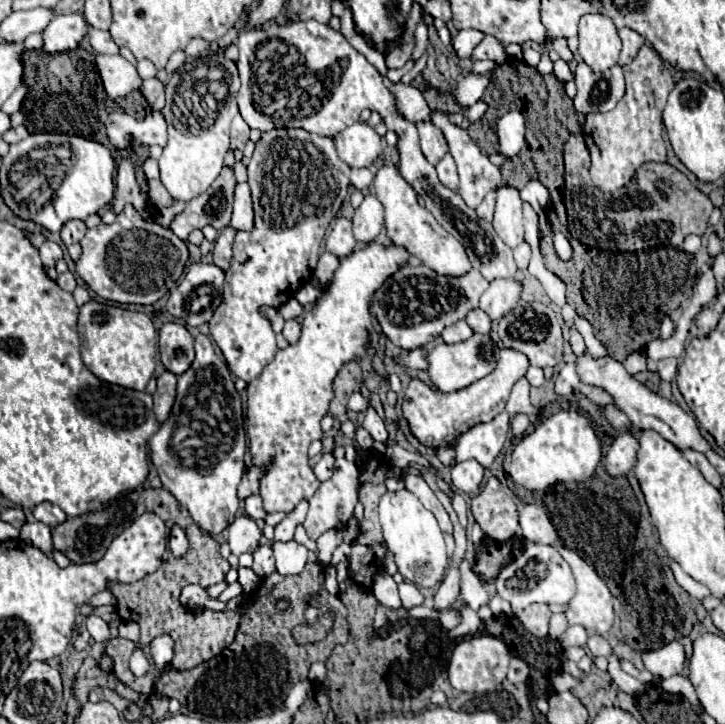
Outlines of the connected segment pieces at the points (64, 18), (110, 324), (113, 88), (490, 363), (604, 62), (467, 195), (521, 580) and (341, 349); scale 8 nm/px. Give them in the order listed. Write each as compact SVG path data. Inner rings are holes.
M59 14L41 32L43 52L57 54L75 50L83 36L87 36L87 20L81 14Z
M87 302L79 312L81 358L101 380L131 390L145 390L155 372L155 328L147 314L131 312L99 302Z
M97 56L97 70L101 74L103 86L107 94L115 100L121 96L127 96L129 92L137 90L141 86L141 78L131 62L127 62L123 56Z
M473 334L465 342L457 344L437 344L431 350L425 350L427 358L427 374L431 384L441 390L441 392L457 392L481 378L485 378L489 372L493 372L495 366L495 356L493 356L493 340L487 334Z
M585 14L579 20L579 56L593 72L605 72L617 64L621 38L615 24L603 14Z
M433 112L433 124L435 124L437 128L441 128L441 132L445 134L447 144L449 144L449 152L451 152L451 156L455 158L455 164L457 164L457 170L459 170L459 178L461 178L459 194L463 196L465 204L469 204L471 208L477 208L477 204L485 198L485 194L487 194L487 192L497 190L499 186L503 186L499 166L491 164L491 162L489 162L489 158L481 154L479 146L477 146L477 144L469 138L469 134L467 134L463 128L459 128L459 126L451 124L443 112Z
M533 542L525 546L519 558L515 558L511 564L501 568L493 584L495 584L495 592L499 592L499 596L511 604L513 612L523 610L533 602L567 604L575 596L575 578L571 574L569 564L565 564L561 554L553 546L543 546Z
M371 242L361 250L353 252L345 260L341 260L339 268L331 284L323 290L323 296L305 312L301 324L301 338L279 350L275 358L263 368L261 376L249 382L247 386L247 438L249 438L249 452L251 464L263 468L263 478L259 482L259 494L263 498L263 508L267 514L271 512L291 512L301 500L309 500L313 492L319 488L319 480L315 478L311 466L307 464L307 446L313 440L321 440L321 418L327 414L329 400L333 398L333 376L337 376L339 368L349 360L361 360L365 352L365 344L371 332L371 314L369 314L369 300L373 292L401 268L409 258L405 248L397 246L381 246Z

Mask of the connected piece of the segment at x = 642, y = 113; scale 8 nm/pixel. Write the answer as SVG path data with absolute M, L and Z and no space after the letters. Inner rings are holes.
M649 44L639 50L631 64L623 66L623 72L627 92L617 108L605 114L589 114L583 124L583 136L591 154L591 180L605 192L623 188L643 162L667 162L661 112L675 80L663 66L661 56Z

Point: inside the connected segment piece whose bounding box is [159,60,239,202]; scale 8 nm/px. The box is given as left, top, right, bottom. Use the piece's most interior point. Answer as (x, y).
(193, 158)

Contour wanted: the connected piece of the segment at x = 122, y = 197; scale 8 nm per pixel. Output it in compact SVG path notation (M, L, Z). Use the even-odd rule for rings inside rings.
M121 162L117 166L117 178L115 178L115 198L111 202L111 208L115 214L123 210L125 204L133 204L135 208L143 208L147 204L147 194L143 194L137 186L135 172L131 164Z

